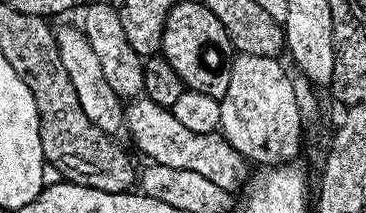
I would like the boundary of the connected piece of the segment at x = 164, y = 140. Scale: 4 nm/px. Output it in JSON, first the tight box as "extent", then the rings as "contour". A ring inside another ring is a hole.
{"extent":[125,96,247,192],"contour":[[[139,96],[125,107],[125,133],[130,134],[131,140],[138,145],[139,152],[147,154],[150,162],[197,172],[199,176],[212,180],[216,188],[237,192],[238,189],[243,189],[247,181],[246,157],[223,138],[221,133],[191,132],[184,128],[184,124],[180,124],[180,120],[176,120],[176,116],[167,107],[156,104],[148,97]]]}

